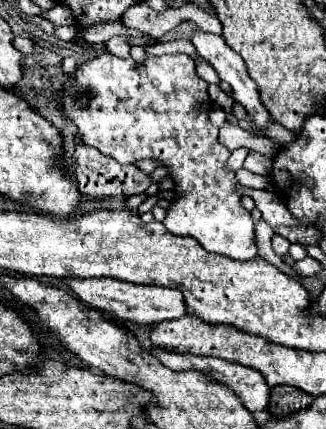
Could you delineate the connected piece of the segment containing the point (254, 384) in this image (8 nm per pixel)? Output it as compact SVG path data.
M151 347L151 353L157 355L157 359L167 365L169 369L173 371L187 371L187 369L199 369L203 373L207 373L211 379L217 379L219 383L227 385L241 401L243 405L253 413L253 411L263 411L267 409L269 405L269 397L271 397L271 387L267 385L265 377L255 371L255 369L249 369L245 365L239 365L239 363L229 363L225 359L219 359L219 357L203 357L203 355L181 355L181 353L171 353L171 351L163 351L163 349L157 349L157 347Z

